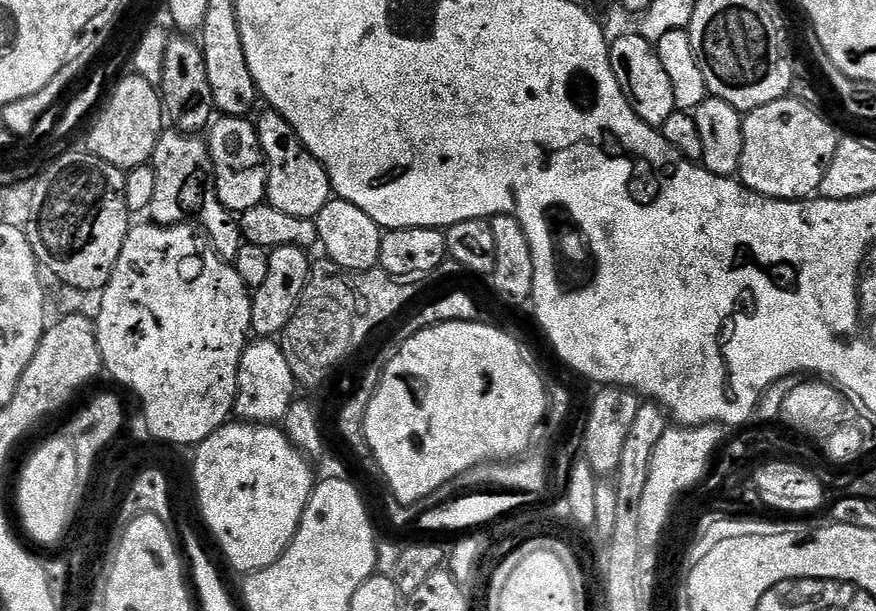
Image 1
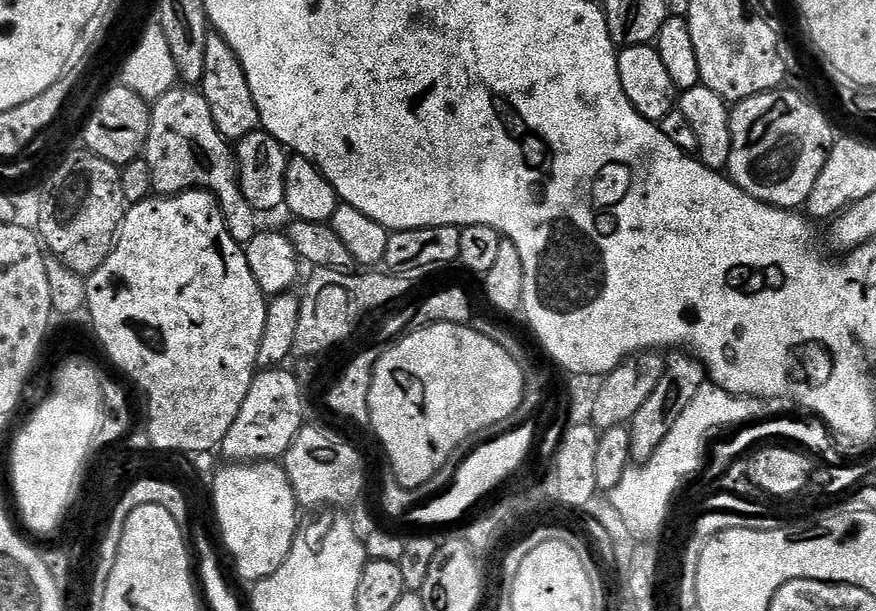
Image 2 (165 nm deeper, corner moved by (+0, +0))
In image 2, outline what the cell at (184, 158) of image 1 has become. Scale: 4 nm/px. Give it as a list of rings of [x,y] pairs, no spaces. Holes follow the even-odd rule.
[[[177,86],[155,100],[150,111],[150,130],[142,158],[150,166],[150,174],[154,174],[153,193],[161,196],[197,190],[212,193],[224,212],[230,238],[241,246],[249,244],[258,231],[258,213],[242,194],[233,145],[214,126],[210,102],[206,102],[203,91],[192,86]]]

